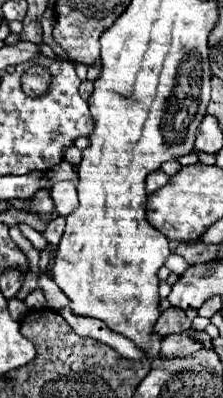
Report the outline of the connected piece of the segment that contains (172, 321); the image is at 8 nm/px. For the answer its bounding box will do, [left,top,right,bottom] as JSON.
[155,307,191,337]

